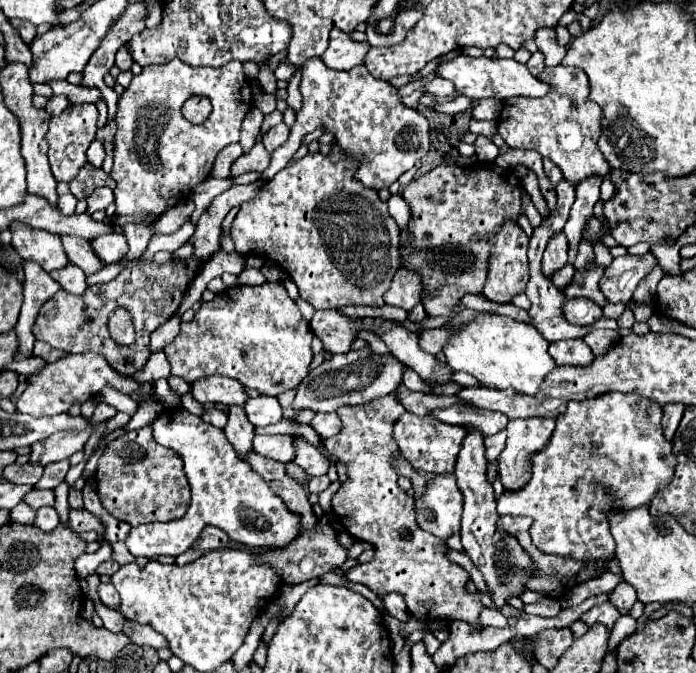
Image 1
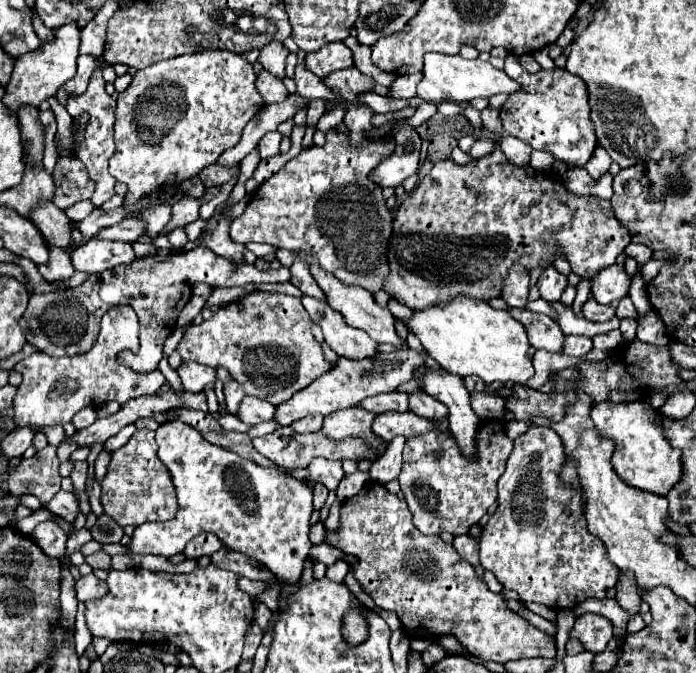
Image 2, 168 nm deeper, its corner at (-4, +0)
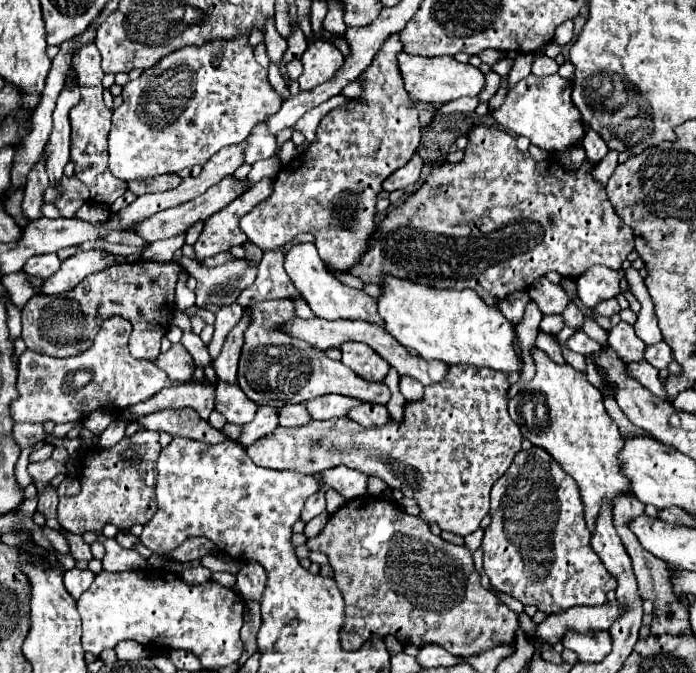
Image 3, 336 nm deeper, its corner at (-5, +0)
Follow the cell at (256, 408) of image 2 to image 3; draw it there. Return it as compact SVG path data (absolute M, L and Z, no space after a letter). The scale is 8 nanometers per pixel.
M222 380L216 384L214 408L226 418L226 422L238 424L238 426L248 424L258 410L258 406L250 398L246 398L246 394L240 390L238 384L230 386Z

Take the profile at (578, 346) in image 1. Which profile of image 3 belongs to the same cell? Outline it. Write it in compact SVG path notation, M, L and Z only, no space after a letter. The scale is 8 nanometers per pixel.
M582 330L574 332L574 334L568 338L566 346L568 346L572 352L584 354L584 356L588 356L588 354L592 354L592 352L598 352L598 350L600 350L600 344L598 344L598 342L594 342L592 338L588 338Z

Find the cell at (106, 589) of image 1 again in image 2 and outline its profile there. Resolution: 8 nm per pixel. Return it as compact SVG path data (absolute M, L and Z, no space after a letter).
M93 574L81 576L81 578L75 582L75 590L77 590L77 600L83 600L83 602L103 598L103 596L109 592L109 588L105 586L105 582L99 580L99 578L93 576Z

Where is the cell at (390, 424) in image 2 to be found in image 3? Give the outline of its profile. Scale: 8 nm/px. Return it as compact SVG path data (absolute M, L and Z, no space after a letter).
M362 404L362 406L354 406L354 410L350 410L350 420L358 422L364 428L374 428L374 426L384 426L390 422L390 414L386 410L386 406L378 406L378 404Z

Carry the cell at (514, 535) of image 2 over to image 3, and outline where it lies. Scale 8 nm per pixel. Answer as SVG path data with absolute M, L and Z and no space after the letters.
M532 446L530 450L520 450L516 456L514 456L514 462L512 466L508 468L508 472L496 480L496 484L492 486L492 492L490 492L490 518L492 518L492 524L488 526L486 534L484 534L484 540L482 540L482 546L484 546L484 570L490 578L490 584L504 592L504 594L510 594L512 598L520 600L524 606L528 604L534 604L538 610L542 610L544 614L554 614L554 612L562 612L562 610L568 610L572 606L582 606L582 604L604 604L606 602L606 594L610 590L616 590L618 582L616 578L602 566L602 560L598 558L598 554L592 550L590 546L590 530L586 528L586 522L584 522L584 508L582 508L582 500L580 500L580 492L578 492L578 486L576 482L558 466L558 462L546 454L546 450L538 448L538 446Z

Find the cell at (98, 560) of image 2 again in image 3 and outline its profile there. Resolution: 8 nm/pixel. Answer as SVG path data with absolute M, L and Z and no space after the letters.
M62 532L62 536L66 538L68 546L70 546L70 554L76 558L76 560L92 560L92 552L90 552L90 546L82 540L82 536L74 536L70 532Z

